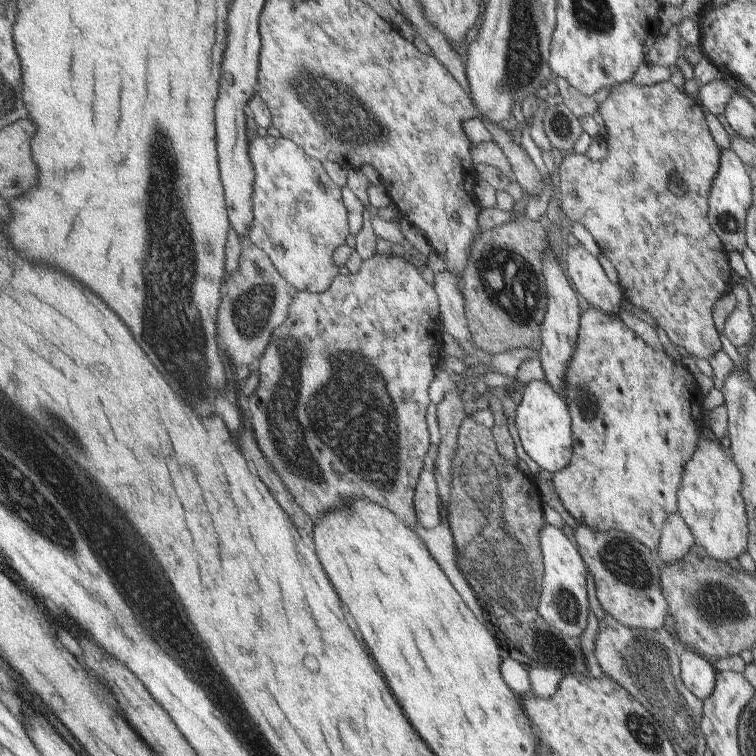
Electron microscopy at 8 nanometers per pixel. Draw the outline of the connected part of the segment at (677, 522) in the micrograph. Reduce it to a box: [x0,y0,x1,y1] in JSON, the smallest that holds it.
[655,511,695,563]

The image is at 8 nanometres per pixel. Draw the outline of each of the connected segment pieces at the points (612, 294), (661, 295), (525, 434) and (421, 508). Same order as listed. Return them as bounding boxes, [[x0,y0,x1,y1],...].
[[565,244,621,315],[556,80,738,360],[515,381,574,473],[414,472,439,530]]

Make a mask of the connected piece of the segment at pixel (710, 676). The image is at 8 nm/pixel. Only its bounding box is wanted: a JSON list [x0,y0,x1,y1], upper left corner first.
[680,651,716,701]

